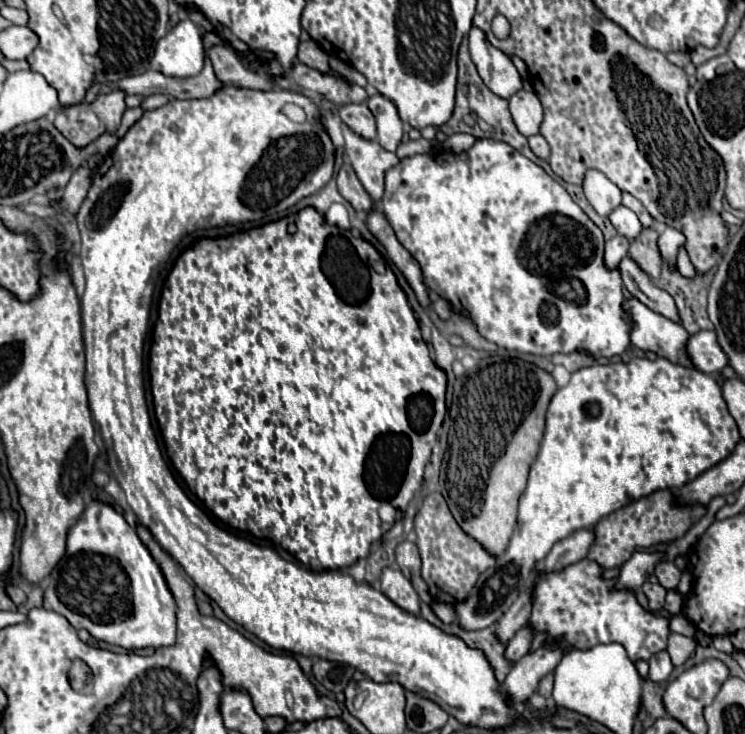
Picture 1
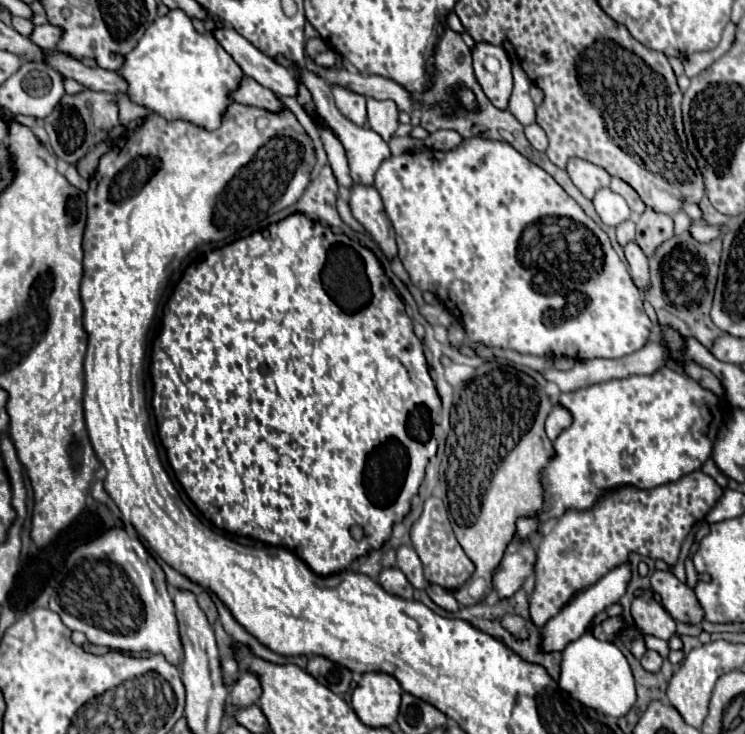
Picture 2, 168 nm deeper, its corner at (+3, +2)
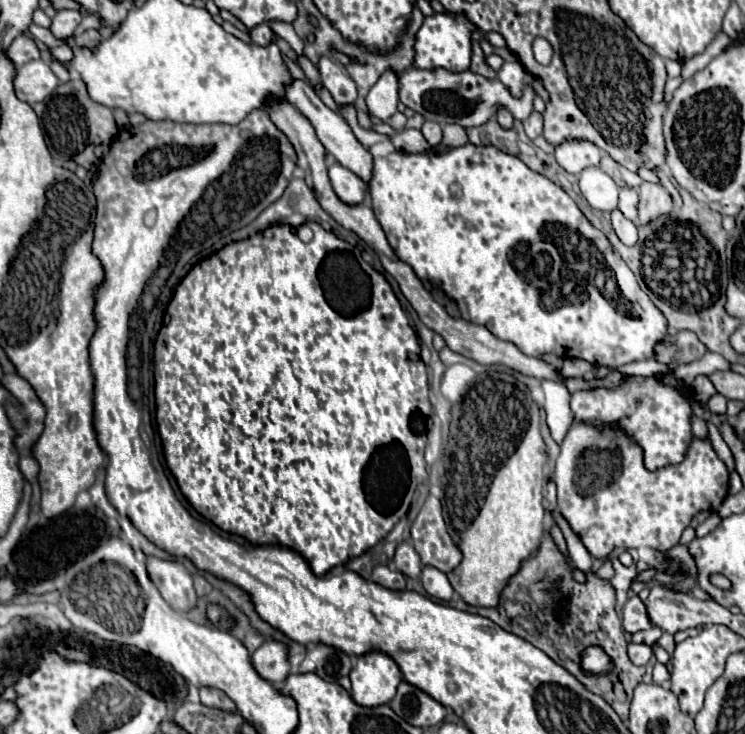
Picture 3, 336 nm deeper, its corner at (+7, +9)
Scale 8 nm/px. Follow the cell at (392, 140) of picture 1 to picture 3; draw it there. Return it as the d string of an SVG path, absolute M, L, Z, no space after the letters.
M384 72L382 78L370 88L366 96L368 112L380 120L388 120L396 112L398 104L398 76L394 72Z

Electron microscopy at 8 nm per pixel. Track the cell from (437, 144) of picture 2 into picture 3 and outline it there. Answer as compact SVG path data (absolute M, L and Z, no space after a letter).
M426 120L424 126L422 126L422 134L424 134L424 138L428 140L430 146L438 146L442 142L442 128L436 122Z

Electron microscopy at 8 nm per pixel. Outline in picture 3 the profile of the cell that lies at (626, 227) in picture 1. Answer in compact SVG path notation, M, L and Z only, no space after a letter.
M586 168L580 174L580 190L588 204L602 212L612 212L618 208L618 192L616 182L606 176L600 168Z

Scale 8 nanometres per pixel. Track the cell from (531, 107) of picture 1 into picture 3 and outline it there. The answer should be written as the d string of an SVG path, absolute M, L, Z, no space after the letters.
M504 62L498 70L498 80L512 92L512 96L520 96L520 92L532 82L530 74L520 62Z

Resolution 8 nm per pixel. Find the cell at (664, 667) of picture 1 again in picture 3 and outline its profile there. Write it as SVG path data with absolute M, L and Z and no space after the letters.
M630 642L630 644L628 644L628 656L630 656L630 660L632 660L636 666L642 666L642 664L646 664L646 662L650 660L652 648L646 646L646 644L634 644L634 642Z

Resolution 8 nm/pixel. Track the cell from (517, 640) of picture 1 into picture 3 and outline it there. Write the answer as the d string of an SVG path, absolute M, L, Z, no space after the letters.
M574 422L566 434L560 456L554 468L554 480L558 486L558 512L566 518L572 532L582 540L592 558L608 558L614 548L640 548L650 546L658 552L674 548L690 524L692 516L702 510L718 508L728 496L728 470L716 456L708 440L694 438L686 460L676 466L666 466L656 472L648 472L642 464L642 450L626 438L622 430L598 430L588 424Z

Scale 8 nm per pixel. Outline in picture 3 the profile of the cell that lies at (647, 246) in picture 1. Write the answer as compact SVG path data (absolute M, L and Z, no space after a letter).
M652 182L640 184L640 204L638 204L638 224L650 224L656 220L656 216L672 212L672 198L670 194L660 186Z

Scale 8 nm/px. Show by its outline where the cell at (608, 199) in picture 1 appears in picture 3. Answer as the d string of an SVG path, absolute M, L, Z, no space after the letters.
M570 140L556 146L556 162L570 174L580 174L584 168L600 166L600 148L592 142Z

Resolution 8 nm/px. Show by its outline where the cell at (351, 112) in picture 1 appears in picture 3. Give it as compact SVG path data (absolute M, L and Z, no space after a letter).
M320 58L318 70L322 76L322 84L332 94L332 98L338 106L356 104L356 94L358 94L356 84L342 64L334 62L332 58Z

